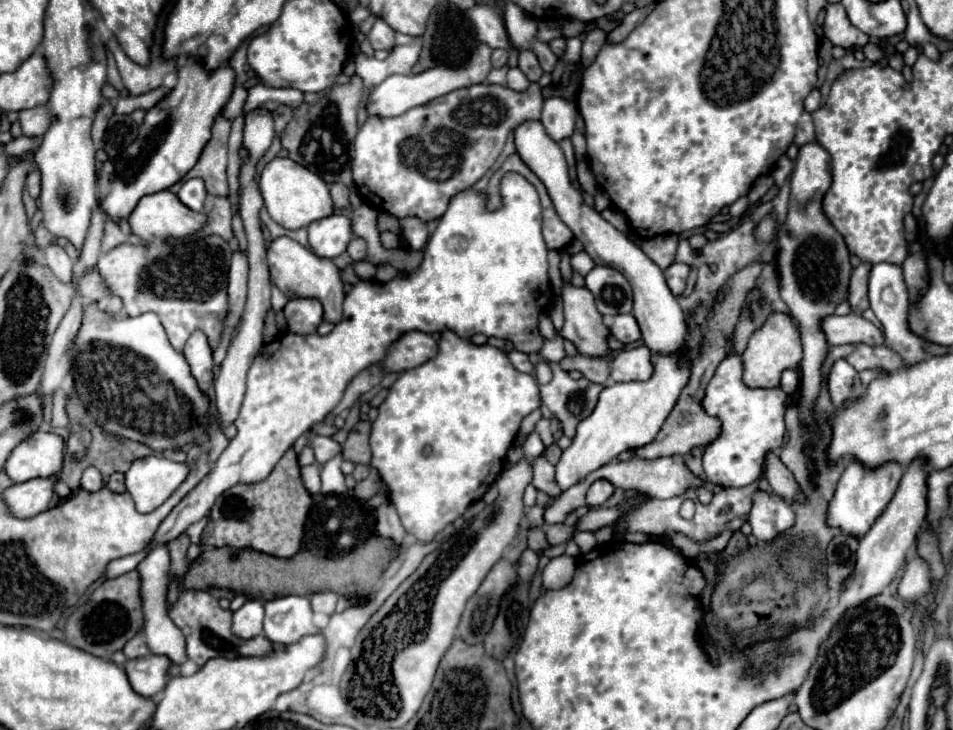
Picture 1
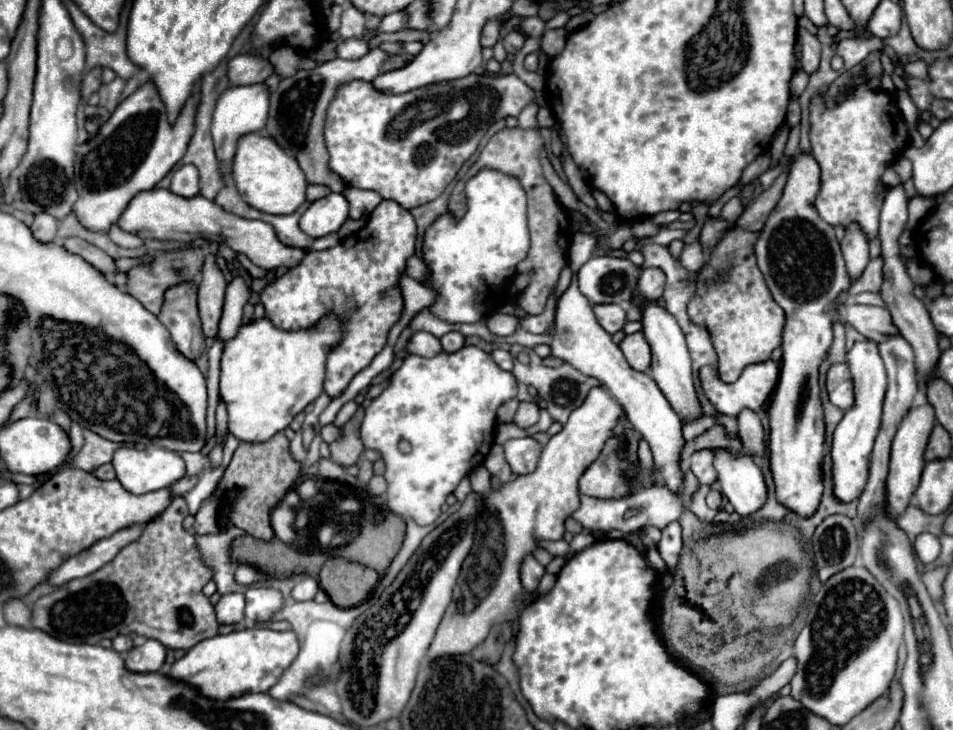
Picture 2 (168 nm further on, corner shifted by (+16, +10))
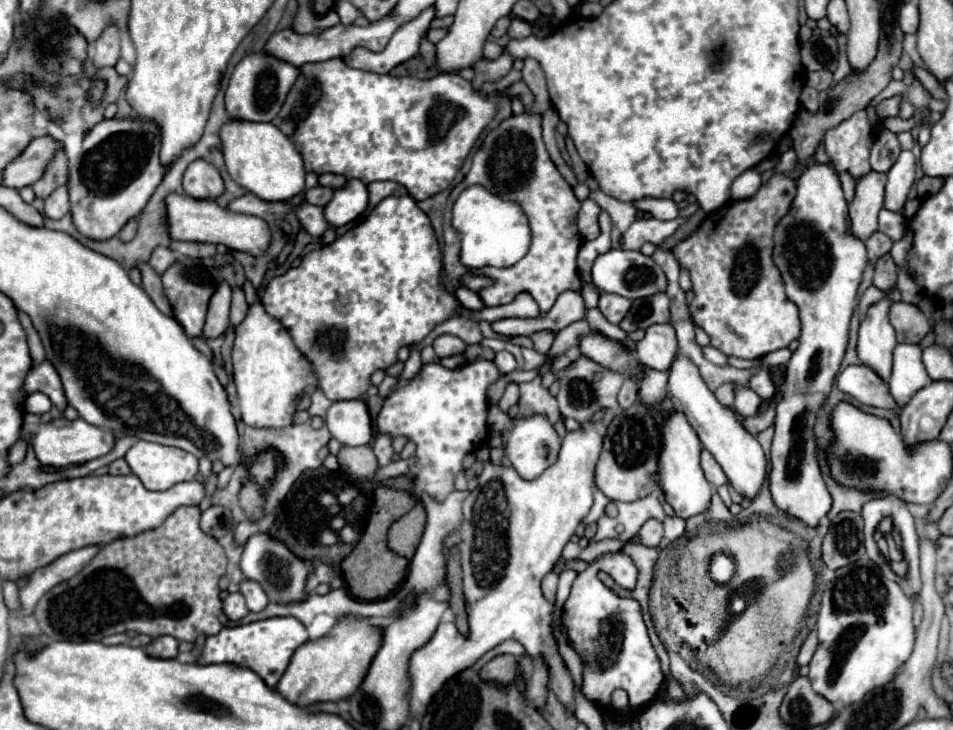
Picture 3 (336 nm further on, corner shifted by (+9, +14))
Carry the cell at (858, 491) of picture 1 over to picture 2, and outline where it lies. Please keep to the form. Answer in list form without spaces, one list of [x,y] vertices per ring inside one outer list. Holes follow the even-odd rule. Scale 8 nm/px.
[[[862,339],[856,341],[854,347],[846,355],[846,363],[850,367],[852,379],[854,379],[854,407],[846,411],[844,419],[834,431],[834,443],[832,443],[832,461],[834,461],[834,495],[848,503],[852,499],[858,499],[860,493],[866,487],[868,479],[868,461],[874,447],[874,439],[880,427],[882,417],[882,403],[886,393],[886,371],[882,357],[878,353],[878,343]]]

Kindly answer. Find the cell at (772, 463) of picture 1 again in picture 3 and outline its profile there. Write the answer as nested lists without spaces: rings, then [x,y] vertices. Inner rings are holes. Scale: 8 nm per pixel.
[[[749,387],[741,389],[737,395],[735,395],[735,403],[733,407],[737,409],[737,413],[741,417],[753,417],[759,413],[759,405],[761,405],[761,399],[755,391],[751,391]]]

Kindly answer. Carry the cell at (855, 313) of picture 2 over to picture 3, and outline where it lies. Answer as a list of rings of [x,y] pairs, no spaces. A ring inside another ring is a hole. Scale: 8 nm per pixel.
[[[903,301],[891,303],[889,323],[895,329],[899,343],[919,343],[931,331],[927,317],[915,305]]]

